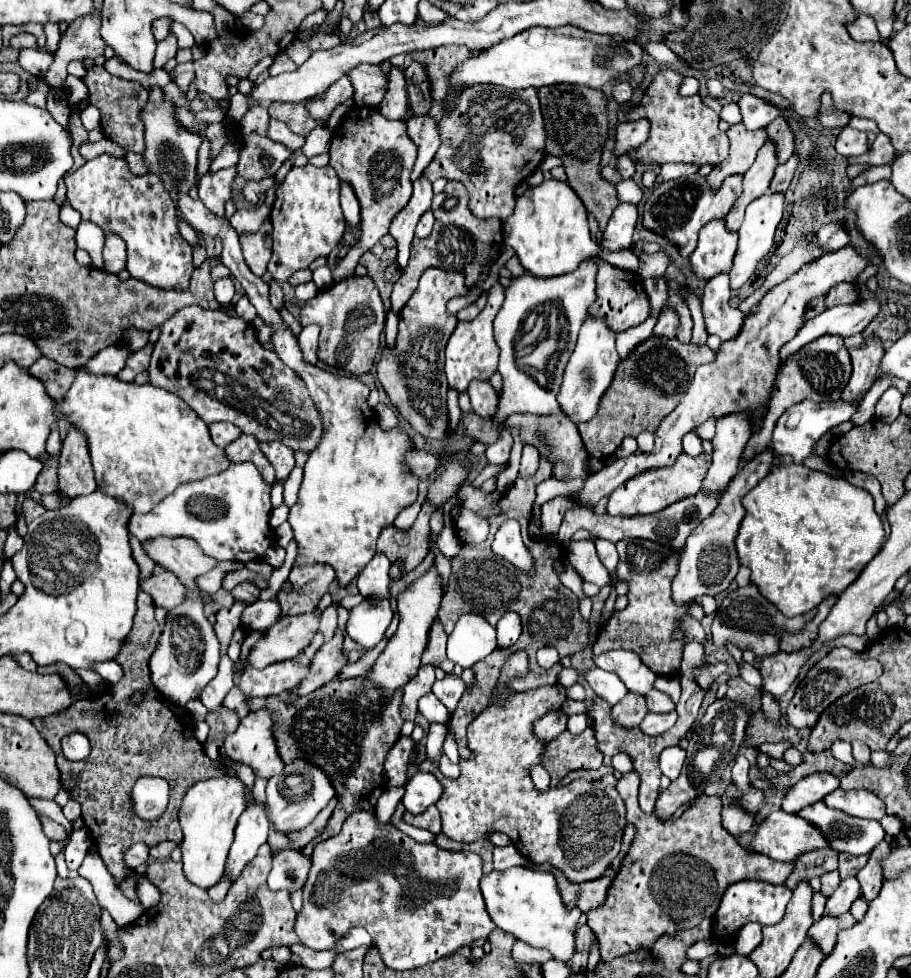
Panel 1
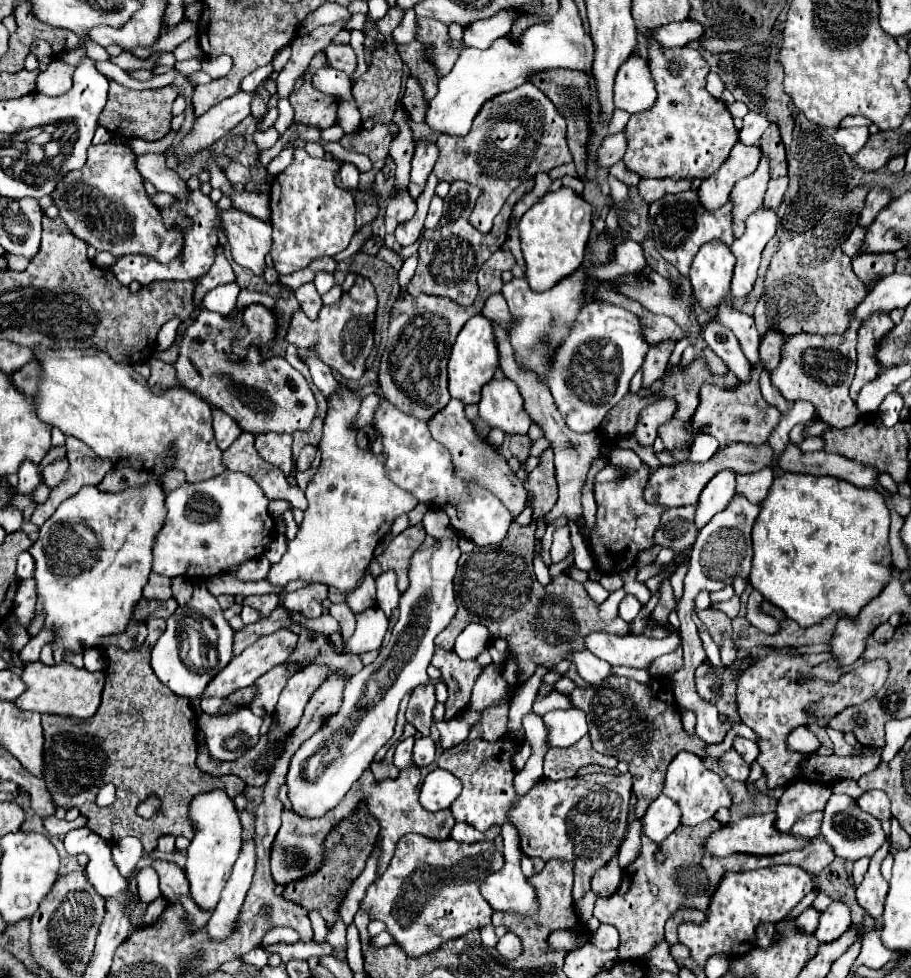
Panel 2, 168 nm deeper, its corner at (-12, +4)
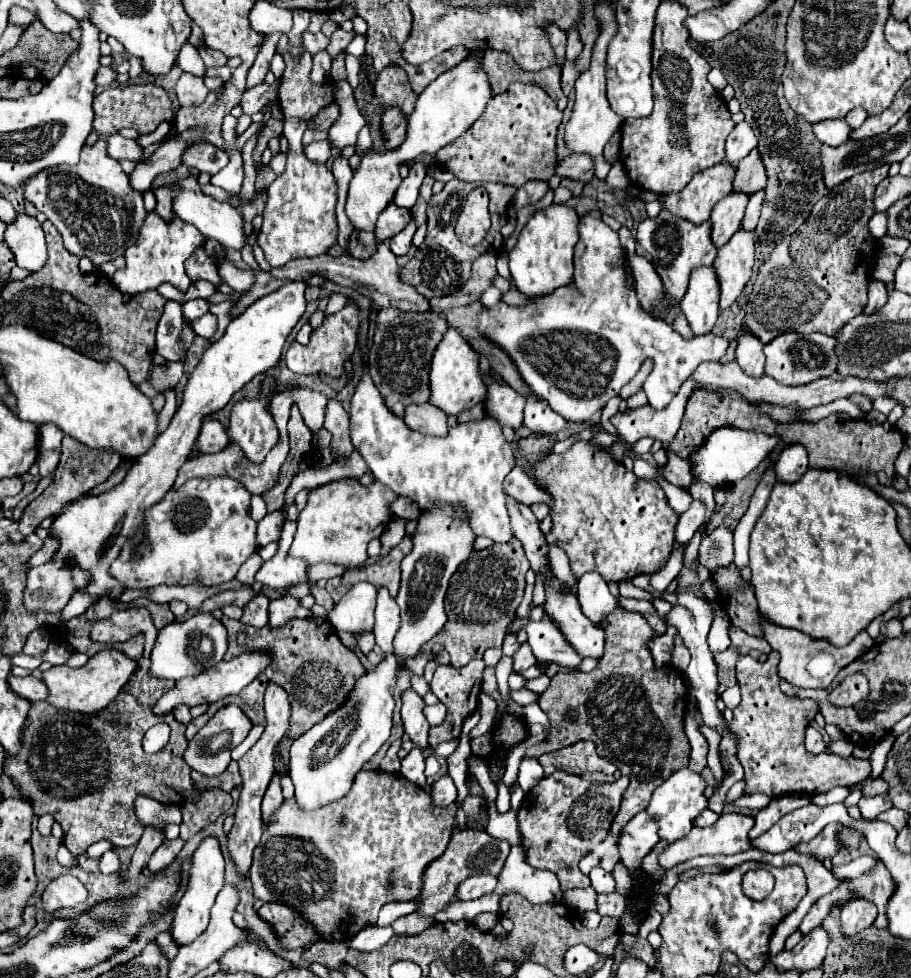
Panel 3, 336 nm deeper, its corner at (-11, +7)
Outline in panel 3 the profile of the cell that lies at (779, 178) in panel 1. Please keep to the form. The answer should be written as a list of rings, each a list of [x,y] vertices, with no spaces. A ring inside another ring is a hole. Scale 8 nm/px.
[[[764,190],[750,196],[750,202],[748,202],[748,206],[746,206],[746,214],[744,214],[742,228],[746,228],[746,230],[756,228],[756,224],[758,224],[758,220],[760,220],[762,204],[764,204]]]

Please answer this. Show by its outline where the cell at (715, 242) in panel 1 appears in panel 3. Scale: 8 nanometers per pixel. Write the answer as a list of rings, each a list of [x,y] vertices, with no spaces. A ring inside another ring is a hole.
[[[700,266],[690,274],[688,292],[682,298],[682,312],[688,318],[696,336],[714,328],[720,312],[720,282],[716,280],[716,268]]]

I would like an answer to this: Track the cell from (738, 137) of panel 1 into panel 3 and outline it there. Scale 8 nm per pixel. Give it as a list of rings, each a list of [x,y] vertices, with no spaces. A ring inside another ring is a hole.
[[[724,162],[714,164],[712,168],[698,172],[688,188],[676,194],[666,194],[660,200],[664,202],[664,208],[694,224],[706,222],[716,202],[732,190],[732,180],[736,176],[734,172],[736,168],[728,168]]]

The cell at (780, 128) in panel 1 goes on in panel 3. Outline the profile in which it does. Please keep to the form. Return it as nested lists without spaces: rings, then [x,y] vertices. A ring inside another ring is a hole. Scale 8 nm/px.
[[[754,148],[744,160],[740,160],[736,168],[734,190],[754,194],[764,186],[766,186],[766,168],[764,168],[764,162],[760,160],[758,148]]]

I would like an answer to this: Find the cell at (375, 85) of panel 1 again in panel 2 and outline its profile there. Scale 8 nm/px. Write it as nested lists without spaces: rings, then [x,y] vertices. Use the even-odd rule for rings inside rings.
[[[329,43],[329,47],[323,49],[329,65],[333,69],[339,69],[339,71],[345,71],[347,75],[351,75],[355,71],[355,65],[357,65],[357,59],[355,59],[355,53],[349,45],[333,45]]]

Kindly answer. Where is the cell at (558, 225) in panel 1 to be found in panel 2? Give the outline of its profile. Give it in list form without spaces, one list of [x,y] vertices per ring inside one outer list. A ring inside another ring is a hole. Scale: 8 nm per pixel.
[[[561,187],[555,193],[547,193],[541,203],[533,205],[521,217],[517,227],[527,267],[525,279],[533,291],[547,291],[581,267],[591,233],[591,205],[571,189]]]

